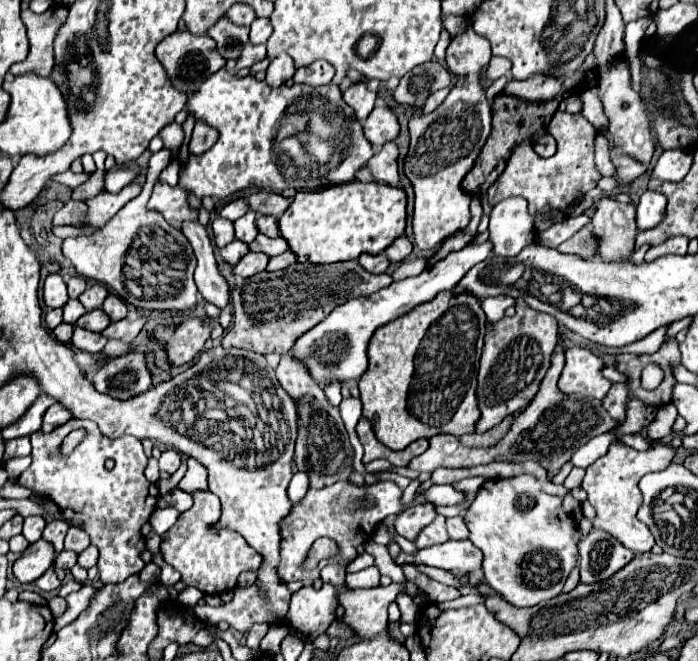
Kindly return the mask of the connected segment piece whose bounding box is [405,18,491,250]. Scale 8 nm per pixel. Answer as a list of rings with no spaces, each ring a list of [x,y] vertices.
[[[471,18],[469,20],[469,28],[465,34],[459,34],[457,38],[451,40],[449,48],[447,48],[447,66],[449,70],[459,78],[449,96],[445,98],[445,102],[433,110],[431,114],[423,114],[423,116],[415,116],[409,120],[409,132],[411,132],[411,146],[409,146],[409,154],[405,158],[405,174],[411,180],[413,188],[415,188],[415,210],[413,210],[413,232],[415,232],[415,244],[423,250],[435,248],[437,244],[441,244],[443,240],[447,240],[449,236],[453,236],[455,232],[463,230],[469,224],[469,202],[471,196],[465,194],[461,190],[461,180],[465,178],[465,174],[471,170],[479,150],[483,148],[489,132],[491,132],[491,106],[485,98],[485,90],[481,86],[481,70],[489,64],[491,60],[491,46],[489,40],[475,34],[471,30]]]

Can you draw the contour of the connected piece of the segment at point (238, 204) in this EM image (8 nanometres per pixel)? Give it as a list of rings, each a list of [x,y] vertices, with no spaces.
[[[237,198],[237,200],[233,200],[233,202],[229,202],[223,210],[221,210],[221,216],[223,218],[227,218],[227,220],[231,220],[231,222],[235,222],[237,218],[241,218],[245,212],[249,210],[249,204],[247,204],[247,200],[243,200],[243,198]]]

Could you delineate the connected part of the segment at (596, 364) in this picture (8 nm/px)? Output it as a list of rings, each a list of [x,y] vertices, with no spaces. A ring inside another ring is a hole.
[[[573,346],[565,350],[565,368],[559,378],[559,390],[563,394],[581,394],[601,400],[611,382],[601,376],[603,360],[589,348]]]

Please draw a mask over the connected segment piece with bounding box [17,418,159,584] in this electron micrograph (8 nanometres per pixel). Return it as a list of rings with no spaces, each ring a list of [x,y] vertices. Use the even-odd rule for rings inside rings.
[[[71,418],[49,434],[31,434],[31,446],[33,462],[17,482],[23,488],[47,494],[47,498],[61,508],[69,526],[83,528],[91,536],[91,544],[99,550],[99,580],[103,584],[117,584],[141,572],[145,566],[141,552],[147,546],[141,528],[151,518],[159,502],[157,484],[149,482],[143,474],[147,456],[141,442],[133,436],[111,440],[99,432],[95,422]],[[73,428],[85,428],[87,438],[67,458],[61,458],[59,444]],[[109,462],[113,464],[107,466]]]

